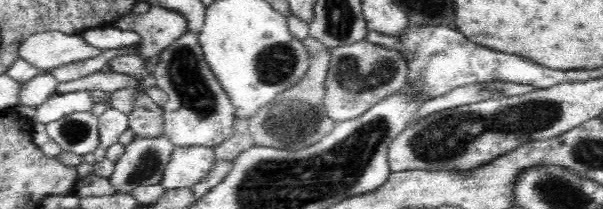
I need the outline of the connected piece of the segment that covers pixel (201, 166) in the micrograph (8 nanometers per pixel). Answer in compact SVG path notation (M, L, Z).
M175 147L160 183L165 189L194 187L210 173L216 160L210 147Z

